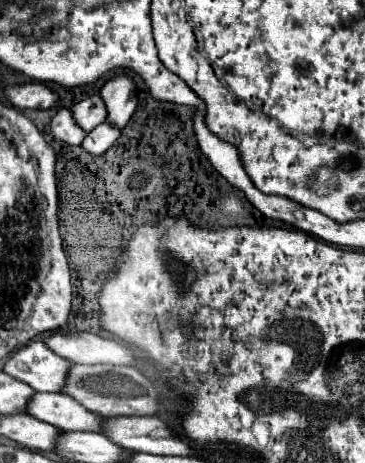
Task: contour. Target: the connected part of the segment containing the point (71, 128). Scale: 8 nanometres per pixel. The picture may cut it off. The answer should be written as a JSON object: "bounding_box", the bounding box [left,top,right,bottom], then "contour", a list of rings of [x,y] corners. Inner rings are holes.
{"bounding_box":[51,108,87,144],"contour":[[[61,108],[53,120],[51,120],[51,134],[57,140],[63,140],[67,144],[81,144],[83,138],[87,136],[85,130],[79,130],[79,126],[75,126],[75,118],[71,114],[71,108]]]}

